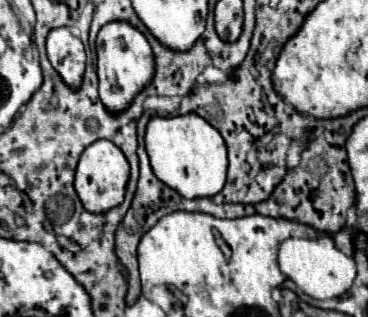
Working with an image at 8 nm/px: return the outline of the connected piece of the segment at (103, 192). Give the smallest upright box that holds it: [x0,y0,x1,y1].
[74,141,129,213]

